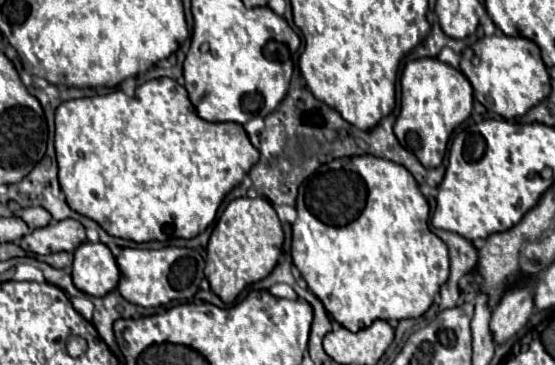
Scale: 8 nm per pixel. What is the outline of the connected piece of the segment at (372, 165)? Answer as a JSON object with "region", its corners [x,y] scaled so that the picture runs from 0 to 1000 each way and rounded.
{"region":[[[632,427],[632,433],[614,433],[600,438],[596,449],[582,449],[560,488],[553,488],[542,515],[539,515],[539,537],[535,537],[535,603],[528,614],[528,674],[524,674],[524,701],[528,701],[528,723],[539,734],[542,756],[550,762],[557,795],[582,827],[586,849],[625,904],[632,910],[647,910],[650,899],[661,899],[672,888],[672,877],[726,877],[726,871],[755,871],[759,860],[766,860],[773,849],[773,838],[780,833],[780,811],[791,800],[795,778],[805,767],[809,756],[809,690],[802,663],[795,663],[795,652],[787,652],[777,630],[773,630],[773,559],[762,542],[762,532],[755,526],[755,504],[748,499],[748,488],[741,482],[741,471],[712,444],[690,438],[690,433],[676,433],[676,427]]]}

